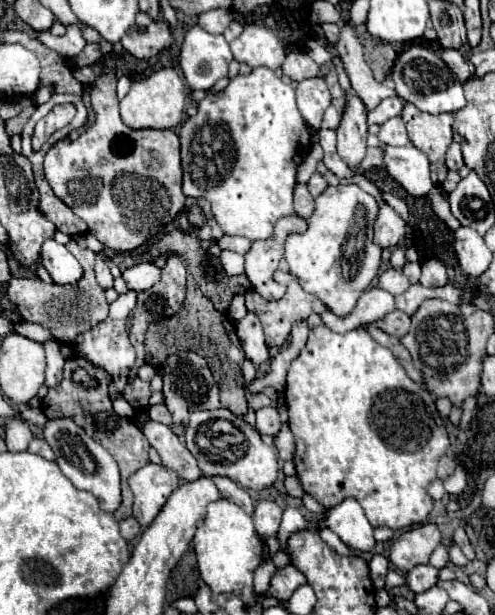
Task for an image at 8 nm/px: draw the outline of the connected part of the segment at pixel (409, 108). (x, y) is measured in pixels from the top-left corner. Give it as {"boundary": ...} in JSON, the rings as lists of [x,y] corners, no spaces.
{"boundary":[[[406,103],[402,109],[402,119],[406,123],[410,141],[430,157],[434,185],[442,185],[448,173],[444,155],[448,145],[452,143],[452,115],[430,115],[420,111],[412,103]]]}

